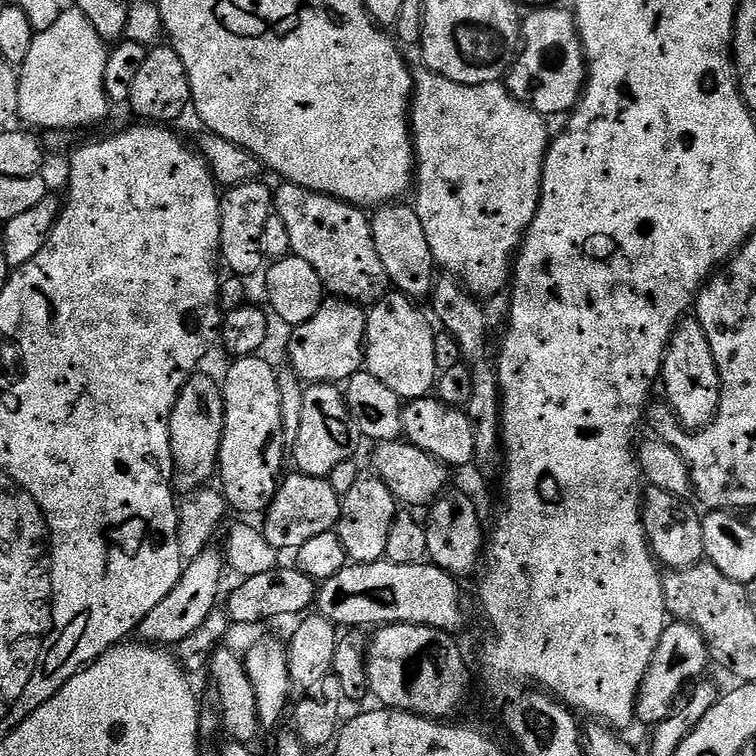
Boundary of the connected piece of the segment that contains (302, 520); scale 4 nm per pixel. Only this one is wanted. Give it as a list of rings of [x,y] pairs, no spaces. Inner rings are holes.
[[[303,474],[291,475],[285,475],[279,481],[276,497],[268,505],[263,517],[264,540],[277,550],[301,548],[303,544],[310,542],[310,538],[331,532],[340,523],[342,498],[328,485],[327,479]]]

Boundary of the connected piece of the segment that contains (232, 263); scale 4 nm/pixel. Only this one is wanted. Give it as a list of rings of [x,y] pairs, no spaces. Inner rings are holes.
[[[259,179],[251,180],[227,189],[220,198],[220,259],[223,267],[233,276],[249,278],[265,271],[266,257],[262,250],[262,230],[266,218],[274,214],[274,192],[260,184]]]

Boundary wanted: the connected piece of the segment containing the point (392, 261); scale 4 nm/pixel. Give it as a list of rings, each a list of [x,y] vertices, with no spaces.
[[[393,202],[377,207],[370,219],[374,246],[378,249],[378,258],[382,258],[389,285],[412,300],[427,301],[436,287],[438,265],[432,257],[430,242],[426,242],[426,230],[422,230],[422,218],[418,218],[415,207],[408,205],[407,208],[404,202]]]

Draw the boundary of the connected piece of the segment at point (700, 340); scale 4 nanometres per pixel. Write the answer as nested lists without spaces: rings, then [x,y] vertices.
[[[685,318],[674,330],[664,355],[664,365],[660,368],[660,380],[668,395],[668,407],[685,429],[707,428],[715,420],[720,405],[720,375],[714,362],[714,350],[710,350],[708,335],[706,330],[702,330],[699,320]]]

